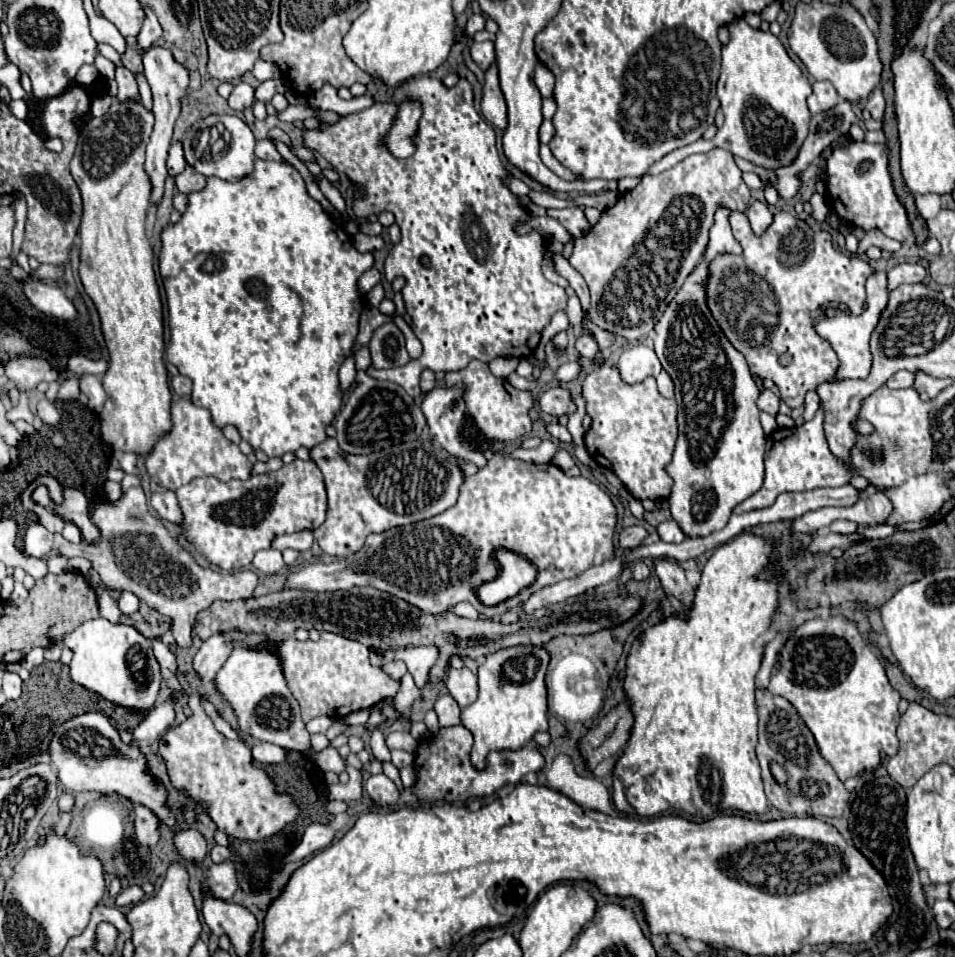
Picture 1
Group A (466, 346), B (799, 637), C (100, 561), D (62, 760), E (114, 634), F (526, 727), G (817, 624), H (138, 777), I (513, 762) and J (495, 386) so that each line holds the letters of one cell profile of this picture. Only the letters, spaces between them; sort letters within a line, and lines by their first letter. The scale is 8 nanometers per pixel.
A
B G
C
D H
E
F
I
J

